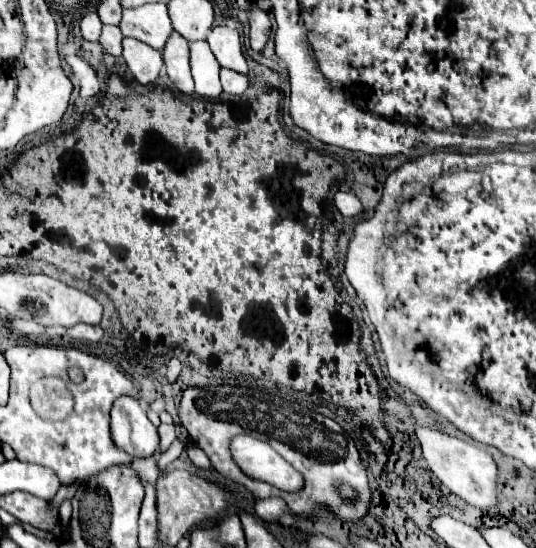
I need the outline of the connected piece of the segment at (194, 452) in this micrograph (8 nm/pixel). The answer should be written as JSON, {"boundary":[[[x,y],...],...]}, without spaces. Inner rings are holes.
{"boundary":[[[189,442],[189,444],[187,444],[187,454],[189,454],[189,458],[191,458],[199,468],[209,468],[209,466],[211,466],[211,462],[209,462],[207,454],[205,454],[199,446],[195,446],[193,442]]]}

